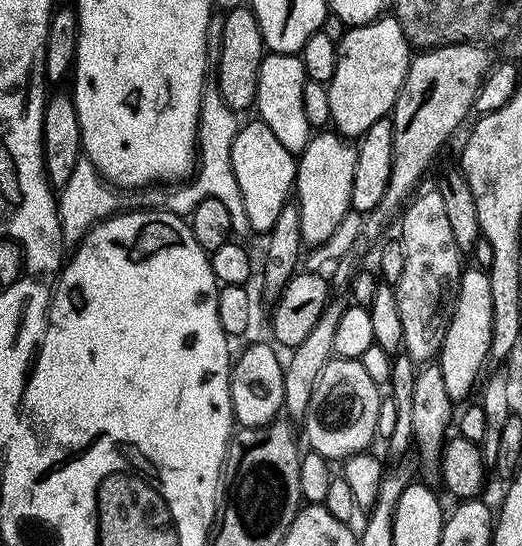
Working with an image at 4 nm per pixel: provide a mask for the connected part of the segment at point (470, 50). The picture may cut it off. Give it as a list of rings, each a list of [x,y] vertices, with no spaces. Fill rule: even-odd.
[[[471,45],[447,46],[418,54],[412,60],[407,81],[404,83],[399,101],[396,103],[396,109],[391,116],[393,128],[395,129],[395,154],[392,157],[391,185],[388,186],[383,201],[363,220],[363,225],[353,247],[353,253],[356,256],[365,254],[367,248],[377,239],[383,235],[386,236],[387,230],[393,223],[391,221],[398,218],[398,215],[404,210],[405,204],[416,192],[414,186],[422,179],[439,151],[464,123],[469,113],[472,114],[476,106],[478,93],[495,65],[495,59],[492,59],[491,55],[492,52],[486,47]]]

